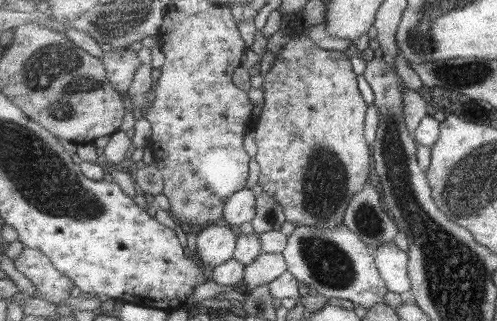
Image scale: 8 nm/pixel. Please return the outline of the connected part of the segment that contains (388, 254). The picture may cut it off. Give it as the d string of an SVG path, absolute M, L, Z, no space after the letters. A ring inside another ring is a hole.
M391 241L374 249L380 276L385 280L389 290L397 294L412 290L412 279L409 279L409 254Z

